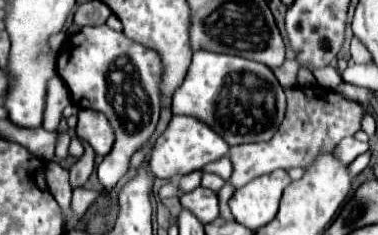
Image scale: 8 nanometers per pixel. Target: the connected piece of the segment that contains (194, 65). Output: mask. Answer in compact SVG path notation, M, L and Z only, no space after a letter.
M195 51L187 77L173 95L171 111L205 121L229 145L269 141L285 115L285 93L273 71L257 61L213 51Z

